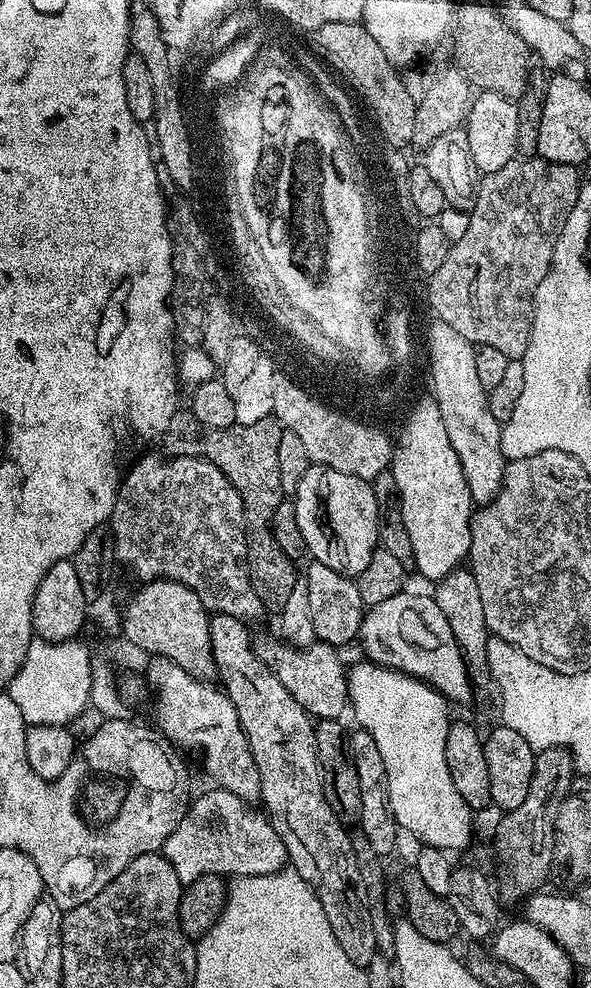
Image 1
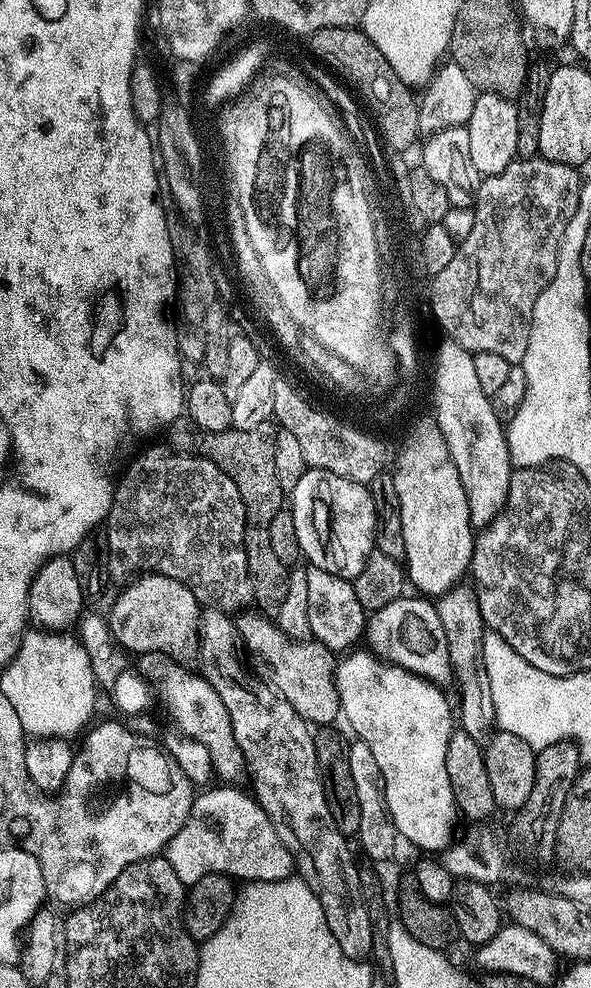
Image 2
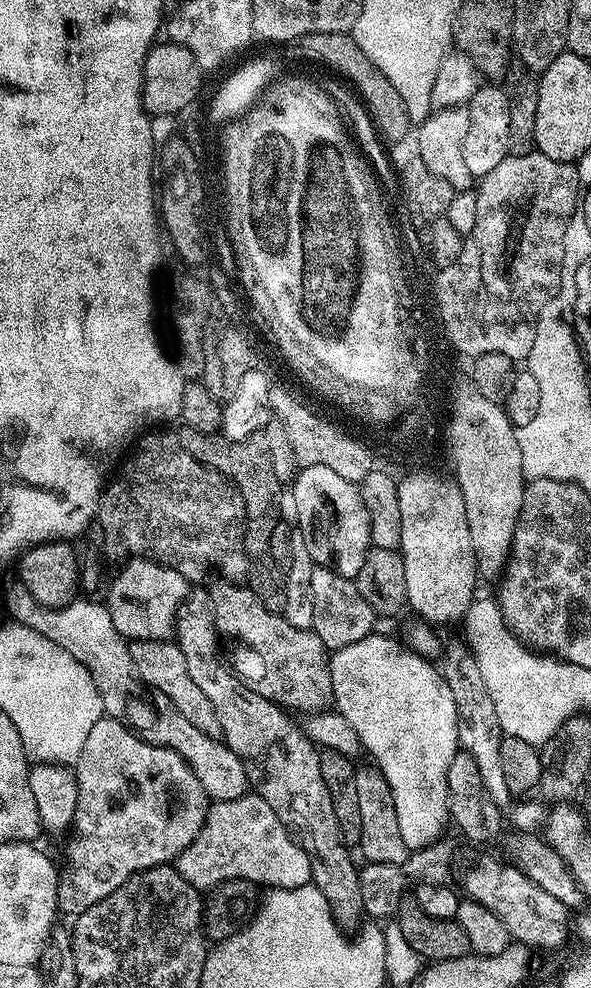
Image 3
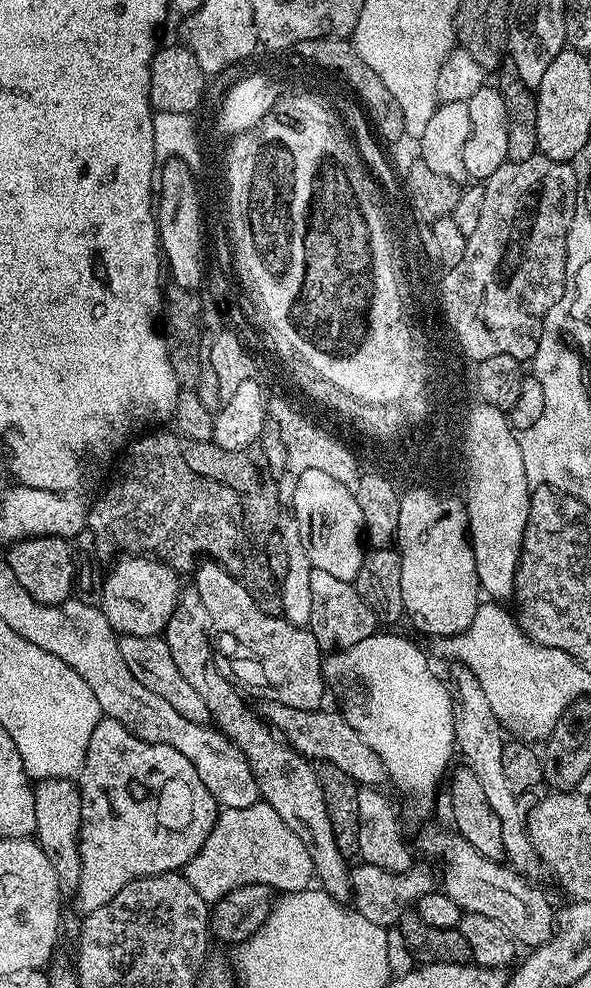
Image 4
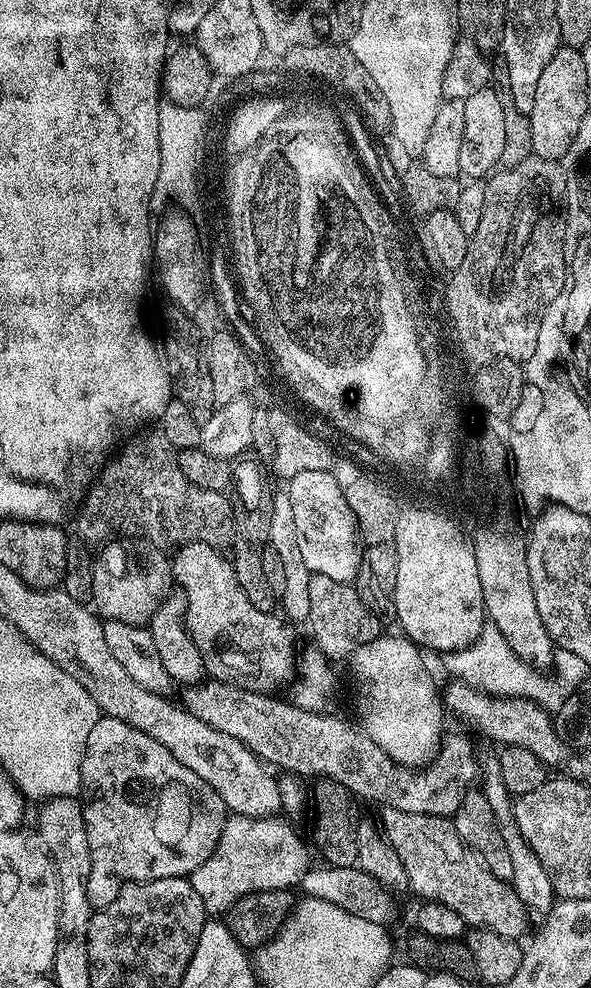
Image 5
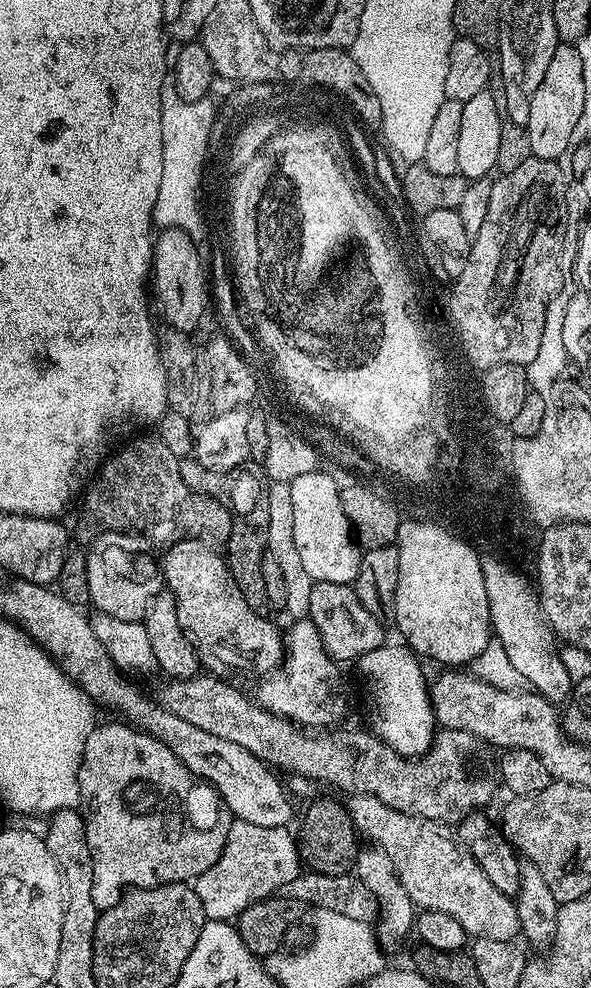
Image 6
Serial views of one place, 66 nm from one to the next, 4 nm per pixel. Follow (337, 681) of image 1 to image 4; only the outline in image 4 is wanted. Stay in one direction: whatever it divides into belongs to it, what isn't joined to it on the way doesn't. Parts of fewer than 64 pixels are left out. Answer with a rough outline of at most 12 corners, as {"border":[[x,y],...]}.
{"border":[[214,560],[194,569],[209,625],[252,656],[235,679],[317,711],[325,657],[307,627],[258,610]]}

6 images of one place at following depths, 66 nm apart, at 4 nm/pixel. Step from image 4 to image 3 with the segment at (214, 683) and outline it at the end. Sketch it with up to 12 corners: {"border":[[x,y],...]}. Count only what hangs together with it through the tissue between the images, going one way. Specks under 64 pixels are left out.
{"border":[[193,587],[174,642],[251,791],[310,858],[332,921],[365,915],[317,745],[220,661]]}

